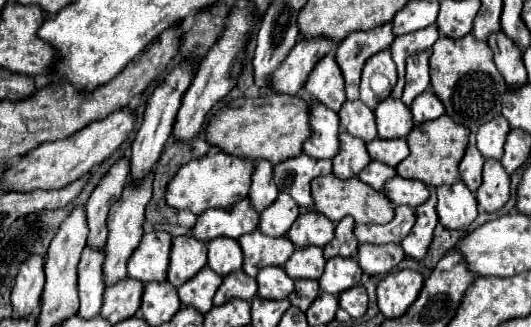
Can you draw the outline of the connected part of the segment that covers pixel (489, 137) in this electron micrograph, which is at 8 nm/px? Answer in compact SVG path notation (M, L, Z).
M496 116L488 124L480 126L476 134L476 146L482 152L482 156L500 160L504 154L504 142L508 132L510 132L510 124L508 120L504 120L504 116Z

